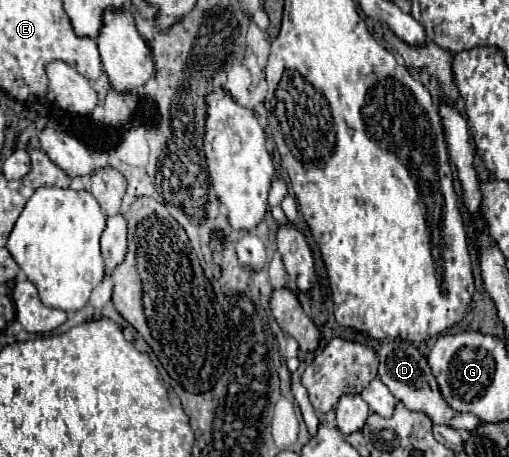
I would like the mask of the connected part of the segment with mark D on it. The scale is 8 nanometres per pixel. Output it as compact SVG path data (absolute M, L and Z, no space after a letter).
M402 339L382 341L378 355L380 355L380 369L378 369L380 381L408 409L428 415L432 419L432 423L436 423L436 425L448 425L448 427L458 429L458 431L474 431L482 425L482 421L476 419L476 415L452 411L452 407L448 407L448 403L444 403L444 397L440 395L440 387L436 383L436 377L432 375L432 369L428 367L426 357L420 355L420 351L412 343L402 341Z

